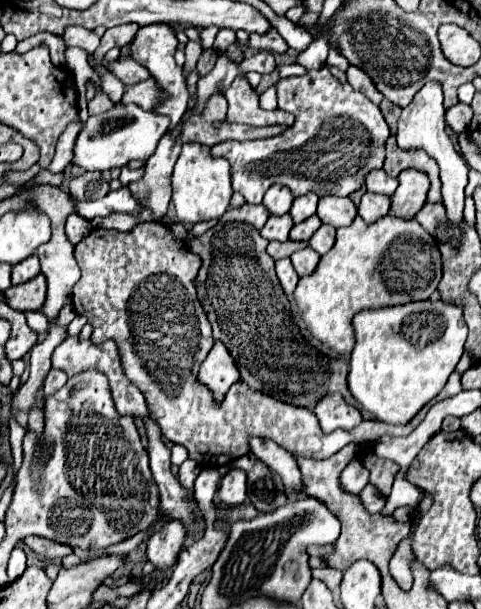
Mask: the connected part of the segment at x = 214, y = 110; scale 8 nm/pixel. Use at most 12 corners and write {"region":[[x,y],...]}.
{"region":[[210,96],[200,114],[182,120],[182,142],[214,146],[262,140],[284,126],[252,128],[226,122],[226,98]]}

